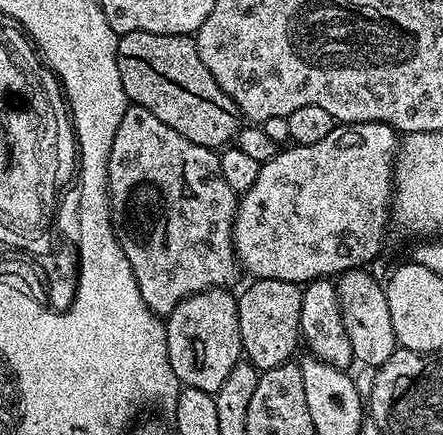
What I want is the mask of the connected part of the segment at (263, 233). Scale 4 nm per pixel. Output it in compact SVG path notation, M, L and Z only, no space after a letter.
M350 122L334 125L325 139L316 144L306 146L290 145L288 148L278 149L277 155L269 162L261 163L259 180L251 184L245 194L240 195L237 203L237 218L233 222L233 246L237 249L237 260L242 271L245 270L254 279L270 278L271 280L287 280L298 284L308 284L314 278L329 278L340 276L347 270L368 267L368 262L377 258L381 245L385 242L385 225L391 222L391 199L393 197L393 167L399 153L399 134L392 126L382 122Z

